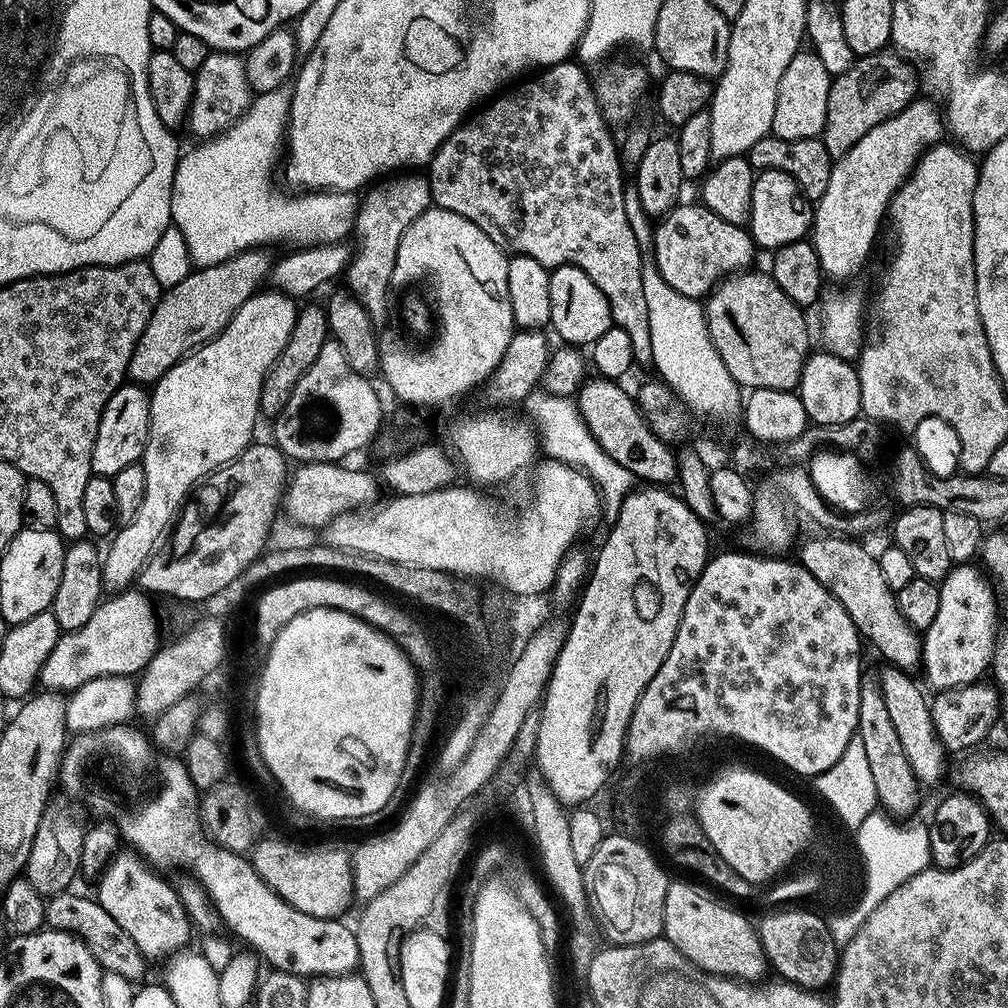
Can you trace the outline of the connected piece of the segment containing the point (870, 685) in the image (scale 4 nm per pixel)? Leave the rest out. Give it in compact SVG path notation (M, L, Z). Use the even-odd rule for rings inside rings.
M868 677L860 678L860 705L858 706L857 733L866 749L867 761L870 762L870 771L875 781L877 802L889 817L912 816L920 804L921 785L916 779L914 770L906 758L906 750L902 750L902 741L894 731L894 722L886 710L886 698L880 689L879 679Z

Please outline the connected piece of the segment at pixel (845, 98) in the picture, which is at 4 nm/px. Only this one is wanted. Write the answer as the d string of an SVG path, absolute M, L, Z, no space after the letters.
M885 50L875 56L857 59L851 68L833 79L830 98L826 102L822 139L834 158L845 156L862 137L874 130L874 126L896 116L917 95L915 74L903 64L905 61L899 55L891 56L890 53Z

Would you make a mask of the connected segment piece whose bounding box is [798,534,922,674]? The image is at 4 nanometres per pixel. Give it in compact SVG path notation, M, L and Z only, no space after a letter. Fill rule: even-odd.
M847 535L840 536L816 536L813 540L808 540L804 545L801 543L799 563L803 564L806 570L810 570L810 574L814 574L814 578L818 578L818 582L822 582L822 586L826 586L826 590L830 590L834 594L834 598L838 598L838 602L842 602L842 606L846 610L846 614L850 614L850 618L854 622L854 626L860 631L861 637L865 641L868 640L888 659L887 663L893 668L901 668L906 673L912 674L921 667L922 664L922 636L917 629L909 624L908 620L902 614L902 610L896 601L896 593L886 584L886 578L882 578L882 570L880 569L880 561L875 555L872 556L859 544L861 542L856 538L849 538Z

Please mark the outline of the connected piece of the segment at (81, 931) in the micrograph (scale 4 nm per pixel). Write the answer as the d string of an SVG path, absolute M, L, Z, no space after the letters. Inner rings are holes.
M76 890L60 892L45 901L44 917L51 931L71 932L79 937L104 972L120 974L133 984L141 983L146 978L147 957L118 922L102 909L97 899L82 896Z

